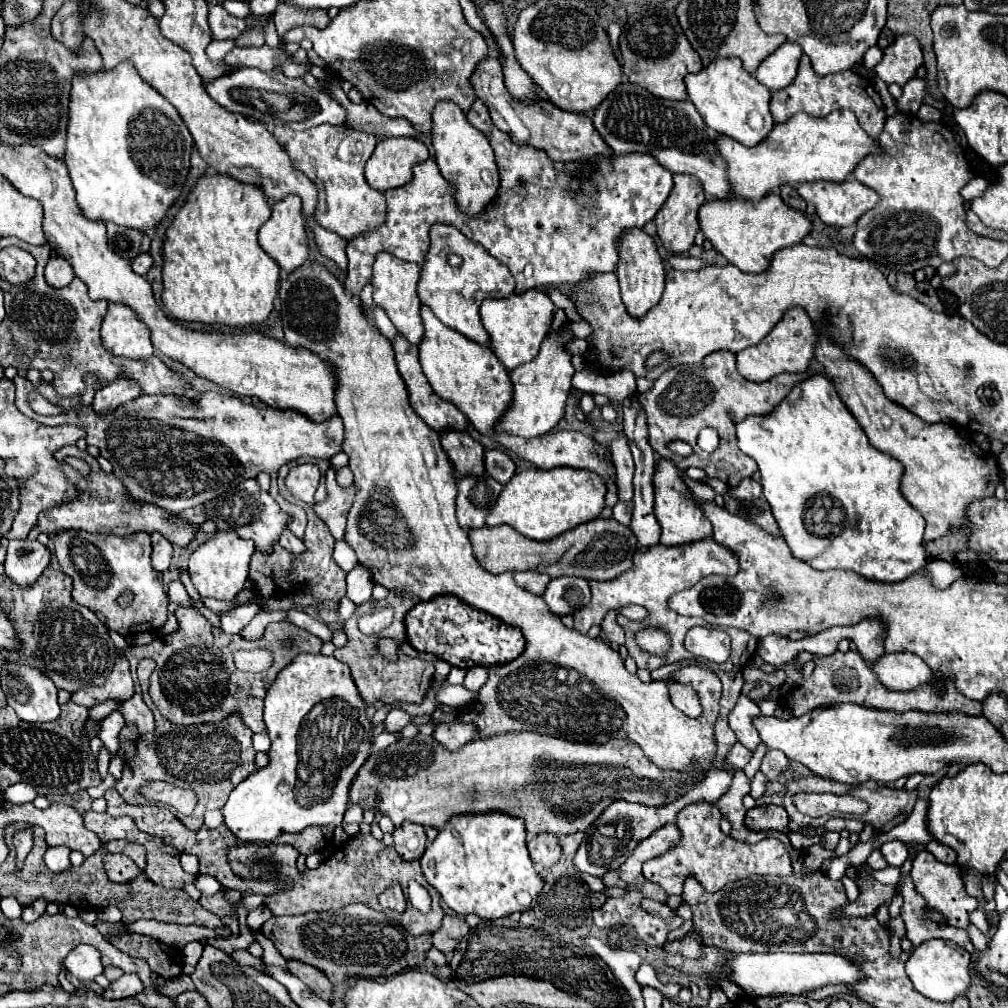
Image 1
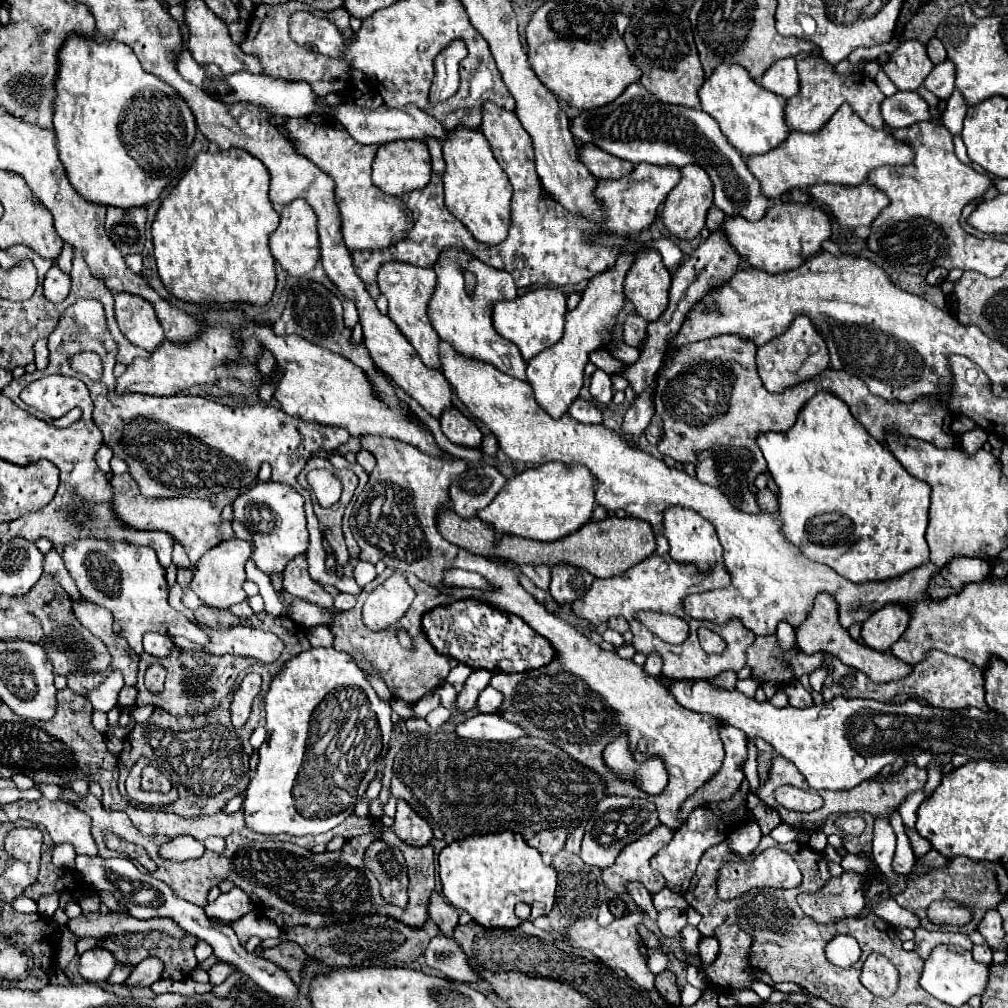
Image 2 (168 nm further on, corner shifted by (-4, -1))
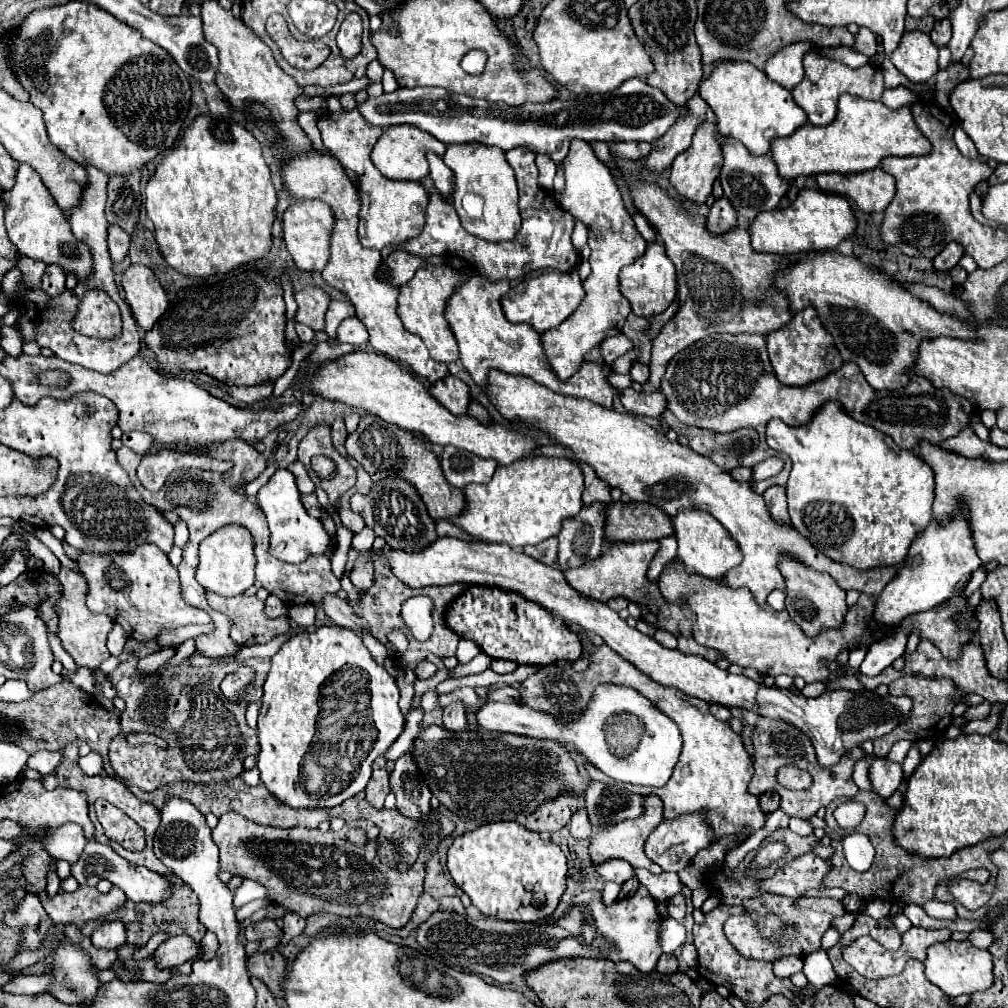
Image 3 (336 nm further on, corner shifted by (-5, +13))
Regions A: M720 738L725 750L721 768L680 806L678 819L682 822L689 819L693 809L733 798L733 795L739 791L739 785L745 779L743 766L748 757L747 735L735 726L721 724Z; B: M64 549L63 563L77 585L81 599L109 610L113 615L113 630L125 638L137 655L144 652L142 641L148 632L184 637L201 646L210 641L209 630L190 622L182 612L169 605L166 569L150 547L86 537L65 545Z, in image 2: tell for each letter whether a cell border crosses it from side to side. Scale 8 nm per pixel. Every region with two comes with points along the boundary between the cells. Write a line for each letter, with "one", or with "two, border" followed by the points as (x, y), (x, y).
A: one
B: one

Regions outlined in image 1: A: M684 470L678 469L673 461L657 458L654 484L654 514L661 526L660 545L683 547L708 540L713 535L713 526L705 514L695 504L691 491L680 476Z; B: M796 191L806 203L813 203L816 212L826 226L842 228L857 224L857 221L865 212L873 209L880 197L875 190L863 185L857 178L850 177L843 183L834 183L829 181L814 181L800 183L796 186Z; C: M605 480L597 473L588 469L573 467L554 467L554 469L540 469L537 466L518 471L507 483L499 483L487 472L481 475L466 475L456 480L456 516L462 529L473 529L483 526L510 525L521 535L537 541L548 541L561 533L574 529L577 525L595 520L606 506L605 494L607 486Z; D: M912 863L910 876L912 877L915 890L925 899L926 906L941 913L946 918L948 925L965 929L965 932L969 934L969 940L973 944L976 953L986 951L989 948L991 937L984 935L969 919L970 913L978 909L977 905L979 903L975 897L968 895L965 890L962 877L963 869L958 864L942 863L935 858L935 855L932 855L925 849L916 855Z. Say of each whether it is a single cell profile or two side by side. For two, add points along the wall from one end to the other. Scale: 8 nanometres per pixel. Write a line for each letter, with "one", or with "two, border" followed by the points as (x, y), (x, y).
A: one
B: one
C: two, border (503, 484), (484, 519), (485, 525)
D: one

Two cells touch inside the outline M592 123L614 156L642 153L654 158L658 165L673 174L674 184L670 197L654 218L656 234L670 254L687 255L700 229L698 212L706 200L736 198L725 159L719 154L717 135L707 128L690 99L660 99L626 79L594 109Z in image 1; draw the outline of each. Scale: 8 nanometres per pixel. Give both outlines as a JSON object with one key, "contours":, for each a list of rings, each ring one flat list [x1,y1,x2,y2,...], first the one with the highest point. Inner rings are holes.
{"contours":[[[623,79,622,83,607,95,606,99,594,109,592,123,602,141,613,151,614,156,628,156,628,153,642,153,656,160,662,168,668,169,671,174,694,175,701,181,707,199,728,200,734,199,725,159,719,154,716,144,716,134,707,128,707,124,695,109,691,100,667,100,655,97,647,89,629,80]],[[673,174,673,179,674,184,670,197,665,200,665,204,661,206,654,218,655,225,657,225,656,234,670,254,687,255,686,253,694,245,695,235,700,229,698,212,706,202,707,196,701,181,698,181,694,175]]]}

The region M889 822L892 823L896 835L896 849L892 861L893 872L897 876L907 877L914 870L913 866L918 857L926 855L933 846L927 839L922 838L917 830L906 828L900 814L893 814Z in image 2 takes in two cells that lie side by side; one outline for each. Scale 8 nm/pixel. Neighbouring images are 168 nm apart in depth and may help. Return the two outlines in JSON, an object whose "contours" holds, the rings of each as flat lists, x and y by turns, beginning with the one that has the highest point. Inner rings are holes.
{"contours":[[[893,814,889,822,892,823,896,835,896,849,892,861,893,872,897,876,907,877,914,870,913,866,915,866,918,858,911,848,911,842,909,842,909,836,905,831,906,827,903,825,901,815]],[[905,828,905,831,907,832,907,836,909,836,911,848,913,848,913,853,917,858,926,855,929,851,933,849,932,844,929,843,927,839,922,838,917,830]]]}

